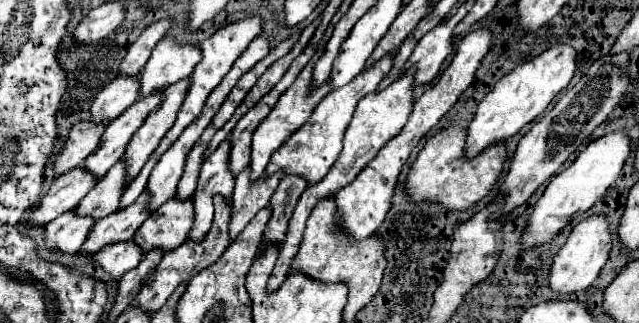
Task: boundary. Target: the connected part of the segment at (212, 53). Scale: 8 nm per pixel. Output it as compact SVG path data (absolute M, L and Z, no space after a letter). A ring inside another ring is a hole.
M249 16L249 18L243 18L243 20L237 20L237 22L233 22L233 24L227 24L227 26L223 26L223 28L219 28L211 38L207 38L205 42L201 42L201 50L203 50L203 60L195 66L195 70L193 70L193 74L191 74L191 88L189 88L189 92L187 92L187 98L185 98L185 102L183 102L183 106L181 106L181 110L179 110L179 114L177 114L177 120L175 120L175 124L173 124L173 128L163 136L163 140L161 140L161 144L157 146L157 150L149 156L149 160L147 160L147 164L141 168L141 172L137 174L137 178L133 178L131 180L131 184L127 186L127 190L125 190L125 194L123 194L123 202L121 202L121 208L125 208L125 206L129 206L131 202L135 202L135 198L145 190L145 186L147 186L147 180L149 180L149 174L151 174L151 170L153 170L153 166L159 162L159 158L161 158L161 154L181 136L181 132L201 114L201 110L203 110L203 106L205 106L205 102L207 102L207 98L209 98L209 94L213 92L213 88L225 78L225 74L231 70L231 66L233 66L233 62L241 56L241 52L245 50L245 46L249 46L251 44L251 40L253 38L257 38L259 34L261 34L261 24L263 24L263 18L261 16Z

